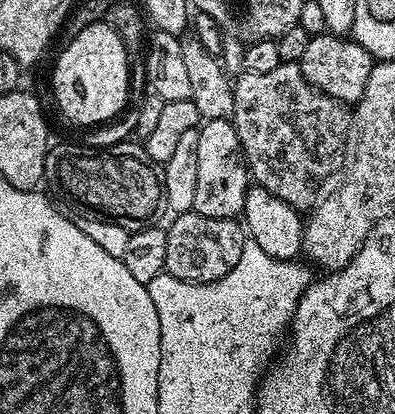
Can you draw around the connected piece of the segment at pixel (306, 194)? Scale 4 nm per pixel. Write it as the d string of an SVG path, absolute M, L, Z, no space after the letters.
M282 62L266 74L241 71L239 75L232 85L234 110L230 119L240 139L251 179L259 187L270 190L274 198L282 198L282 202L286 202L291 208L311 209L317 203L316 191L319 190L320 183L331 174L332 167L348 140L348 127L351 124L353 127L354 120L350 115L349 105L330 98L330 94L314 87L306 74L302 74L299 63Z

